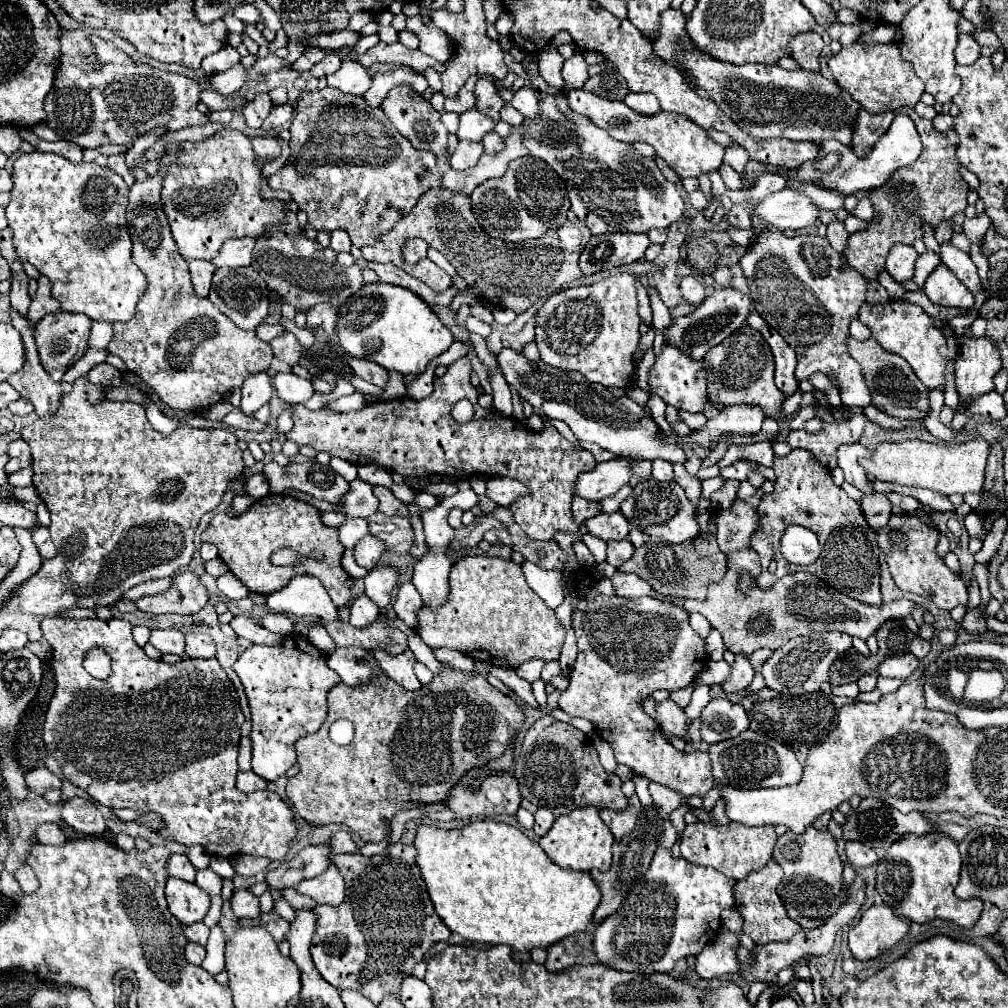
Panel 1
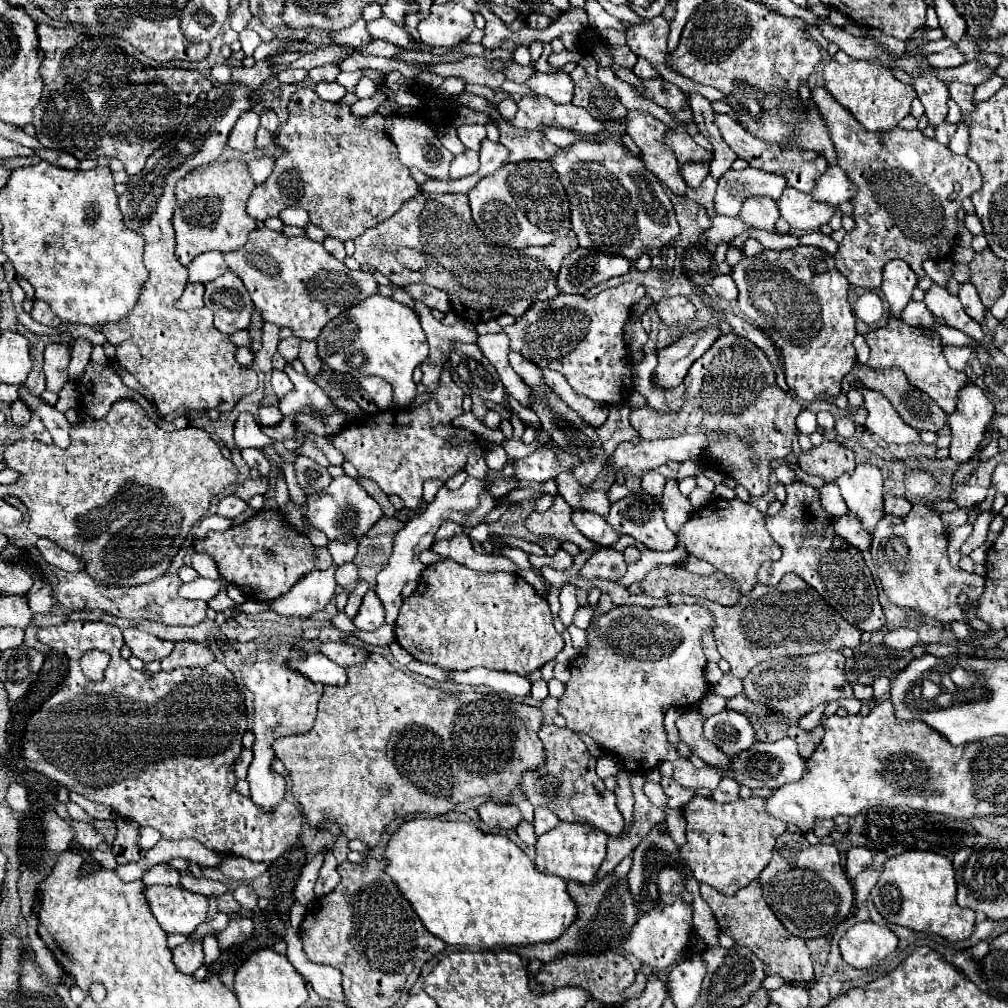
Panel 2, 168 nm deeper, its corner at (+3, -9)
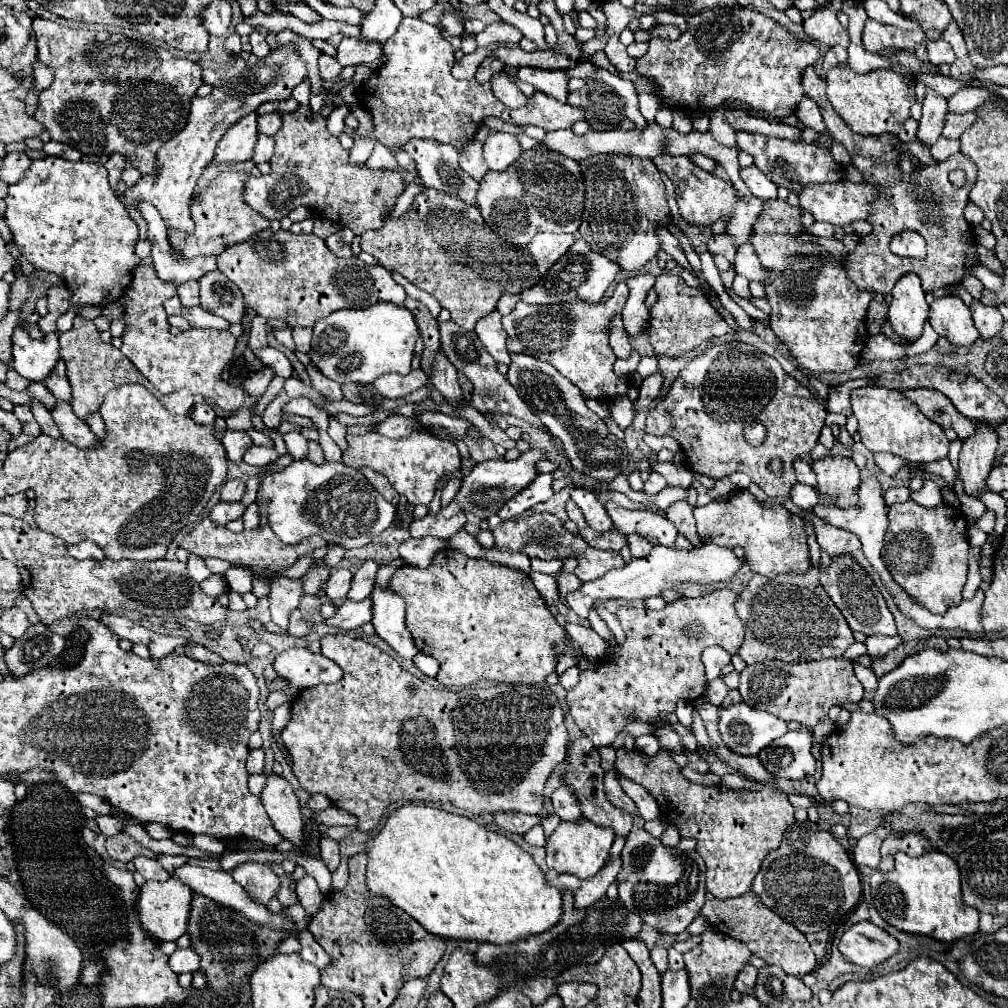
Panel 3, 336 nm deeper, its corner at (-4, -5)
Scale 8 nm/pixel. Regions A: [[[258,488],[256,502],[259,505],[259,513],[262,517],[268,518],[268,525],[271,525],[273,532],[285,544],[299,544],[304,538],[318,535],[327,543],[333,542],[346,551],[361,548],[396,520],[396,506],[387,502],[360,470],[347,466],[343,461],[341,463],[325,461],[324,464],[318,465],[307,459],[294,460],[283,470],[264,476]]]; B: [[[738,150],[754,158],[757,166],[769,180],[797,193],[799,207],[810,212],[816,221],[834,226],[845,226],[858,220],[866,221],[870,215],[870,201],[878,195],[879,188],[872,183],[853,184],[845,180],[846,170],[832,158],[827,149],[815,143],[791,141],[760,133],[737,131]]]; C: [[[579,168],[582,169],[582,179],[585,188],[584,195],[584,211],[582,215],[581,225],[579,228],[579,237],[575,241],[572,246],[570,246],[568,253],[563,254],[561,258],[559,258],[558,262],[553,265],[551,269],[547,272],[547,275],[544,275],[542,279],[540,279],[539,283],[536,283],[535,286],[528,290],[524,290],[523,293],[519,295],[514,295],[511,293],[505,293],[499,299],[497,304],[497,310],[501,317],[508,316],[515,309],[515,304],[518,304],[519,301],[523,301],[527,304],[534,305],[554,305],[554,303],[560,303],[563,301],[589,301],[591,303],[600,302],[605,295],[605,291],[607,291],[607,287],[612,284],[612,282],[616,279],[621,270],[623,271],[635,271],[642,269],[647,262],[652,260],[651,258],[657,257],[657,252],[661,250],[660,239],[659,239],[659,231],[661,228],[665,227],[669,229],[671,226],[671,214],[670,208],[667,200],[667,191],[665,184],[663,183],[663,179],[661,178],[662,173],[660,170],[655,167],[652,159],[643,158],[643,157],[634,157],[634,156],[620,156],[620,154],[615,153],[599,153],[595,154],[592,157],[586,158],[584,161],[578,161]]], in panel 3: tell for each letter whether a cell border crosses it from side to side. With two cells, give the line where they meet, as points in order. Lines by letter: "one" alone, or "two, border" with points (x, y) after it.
A: one
B: two, border (844, 179), (833, 182), (806, 184), (797, 193)
C: two, border (579, 235), (592, 249), (608, 257), (622, 269)

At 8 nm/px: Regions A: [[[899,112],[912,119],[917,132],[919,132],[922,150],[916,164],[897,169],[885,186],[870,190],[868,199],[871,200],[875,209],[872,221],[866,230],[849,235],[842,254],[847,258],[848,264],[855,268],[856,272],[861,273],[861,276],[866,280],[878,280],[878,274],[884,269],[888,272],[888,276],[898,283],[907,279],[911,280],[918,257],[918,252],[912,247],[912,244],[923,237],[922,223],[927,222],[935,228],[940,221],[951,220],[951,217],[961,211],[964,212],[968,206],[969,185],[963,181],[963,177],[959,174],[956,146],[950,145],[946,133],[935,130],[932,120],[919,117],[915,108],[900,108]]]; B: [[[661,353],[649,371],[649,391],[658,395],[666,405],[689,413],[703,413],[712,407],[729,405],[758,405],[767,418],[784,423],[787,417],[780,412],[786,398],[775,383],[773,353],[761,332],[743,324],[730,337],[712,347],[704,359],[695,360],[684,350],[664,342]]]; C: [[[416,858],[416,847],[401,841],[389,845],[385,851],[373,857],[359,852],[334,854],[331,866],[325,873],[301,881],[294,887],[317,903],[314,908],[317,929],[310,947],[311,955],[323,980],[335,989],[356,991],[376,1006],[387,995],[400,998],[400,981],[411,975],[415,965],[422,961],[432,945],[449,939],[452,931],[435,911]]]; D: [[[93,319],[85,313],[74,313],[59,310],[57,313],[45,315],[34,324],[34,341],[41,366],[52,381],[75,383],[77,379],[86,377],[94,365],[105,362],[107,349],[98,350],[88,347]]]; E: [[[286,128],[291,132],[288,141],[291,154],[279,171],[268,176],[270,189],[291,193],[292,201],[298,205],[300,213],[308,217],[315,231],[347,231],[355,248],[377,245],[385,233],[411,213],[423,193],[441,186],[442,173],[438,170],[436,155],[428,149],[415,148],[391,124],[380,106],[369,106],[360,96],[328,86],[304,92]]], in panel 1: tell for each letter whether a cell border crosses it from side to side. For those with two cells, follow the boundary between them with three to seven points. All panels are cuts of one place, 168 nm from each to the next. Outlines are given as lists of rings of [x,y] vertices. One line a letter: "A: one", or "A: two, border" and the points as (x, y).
A: two, border (911, 245), (902, 242), (895, 243), (886, 254), (885, 268)
B: two, border (704, 359), (703, 363), (709, 371), (707, 374), (707, 396), (717, 406)
C: two, border (332, 863), (336, 866), (342, 877), (344, 897), (334, 906), (323, 903), (317, 905)
D: two, border (88, 347), (62, 375), (62, 380)
E: one

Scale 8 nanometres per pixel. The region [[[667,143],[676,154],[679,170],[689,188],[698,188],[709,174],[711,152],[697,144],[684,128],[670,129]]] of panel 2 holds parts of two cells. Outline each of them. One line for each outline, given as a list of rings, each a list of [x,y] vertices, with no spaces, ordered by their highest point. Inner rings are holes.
[[[684,128],[670,129],[667,143],[676,154],[680,166],[689,162],[711,163],[711,152],[697,144]]]
[[[689,162],[681,165],[679,170],[689,188],[698,188],[703,180],[709,174],[709,165],[707,163]]]

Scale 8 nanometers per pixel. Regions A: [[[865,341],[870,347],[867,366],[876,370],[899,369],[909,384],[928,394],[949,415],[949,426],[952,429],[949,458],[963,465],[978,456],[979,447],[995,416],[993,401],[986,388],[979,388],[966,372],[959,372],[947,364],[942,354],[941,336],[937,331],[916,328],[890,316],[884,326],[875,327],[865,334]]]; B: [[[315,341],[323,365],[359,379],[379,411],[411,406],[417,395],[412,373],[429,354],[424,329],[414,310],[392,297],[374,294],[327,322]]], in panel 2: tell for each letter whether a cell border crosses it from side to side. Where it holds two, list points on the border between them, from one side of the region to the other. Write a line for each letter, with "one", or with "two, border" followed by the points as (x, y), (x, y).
A: two, border (971, 381), (958, 395), (958, 403), (954, 411), (948, 414)
B: two, border (359, 379), (363, 375), (383, 377), (391, 386), (392, 400), (395, 406)

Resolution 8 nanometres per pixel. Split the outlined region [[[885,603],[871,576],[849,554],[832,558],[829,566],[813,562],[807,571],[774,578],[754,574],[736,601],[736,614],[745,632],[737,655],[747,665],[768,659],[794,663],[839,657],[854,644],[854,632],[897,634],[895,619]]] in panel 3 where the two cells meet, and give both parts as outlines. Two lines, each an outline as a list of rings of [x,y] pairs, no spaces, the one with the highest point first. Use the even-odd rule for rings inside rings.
[[[842,554],[832,558],[829,566],[823,566],[817,562],[811,563],[811,567],[819,572],[819,580],[825,592],[831,597],[831,601],[841,610],[847,620],[848,628],[853,632],[862,632],[867,636],[897,634],[896,622],[885,604],[885,597],[877,589],[871,576],[863,569],[861,564],[855,561],[849,554]]]
[[[813,567],[774,578],[754,574],[738,595],[735,610],[745,632],[737,655],[747,665],[768,659],[794,663],[839,657],[855,642],[854,632],[821,586],[819,572]]]

